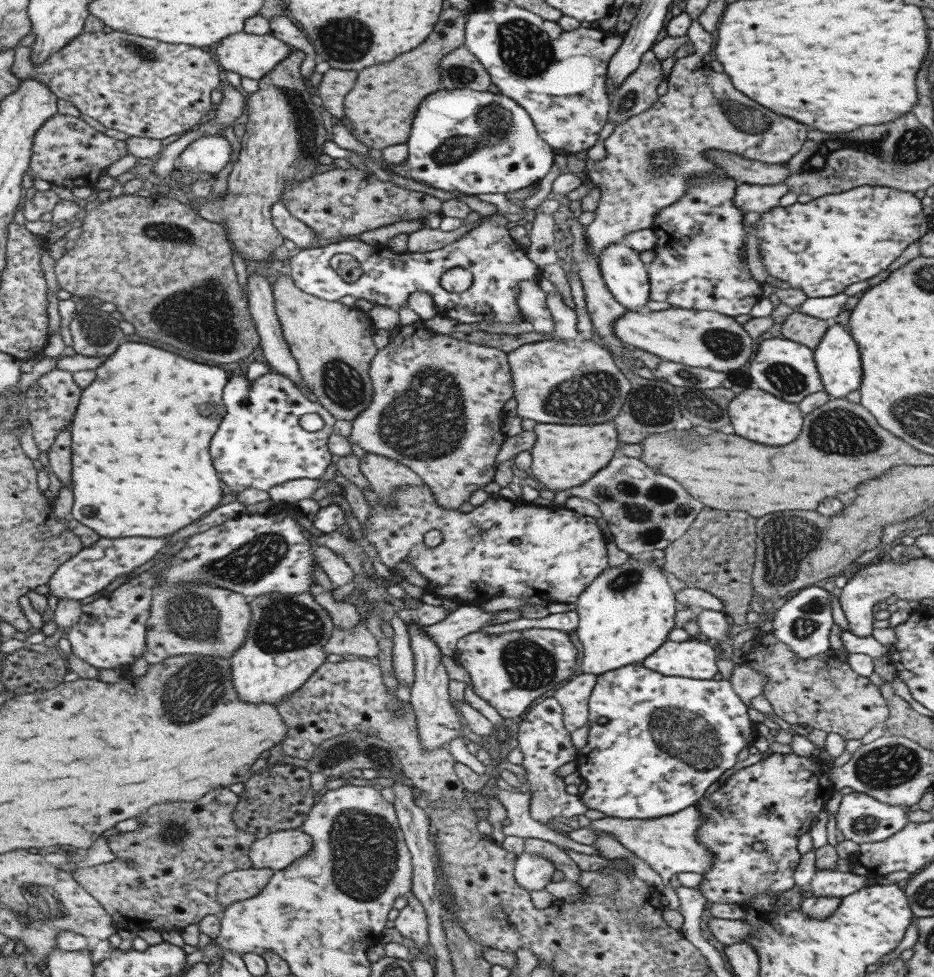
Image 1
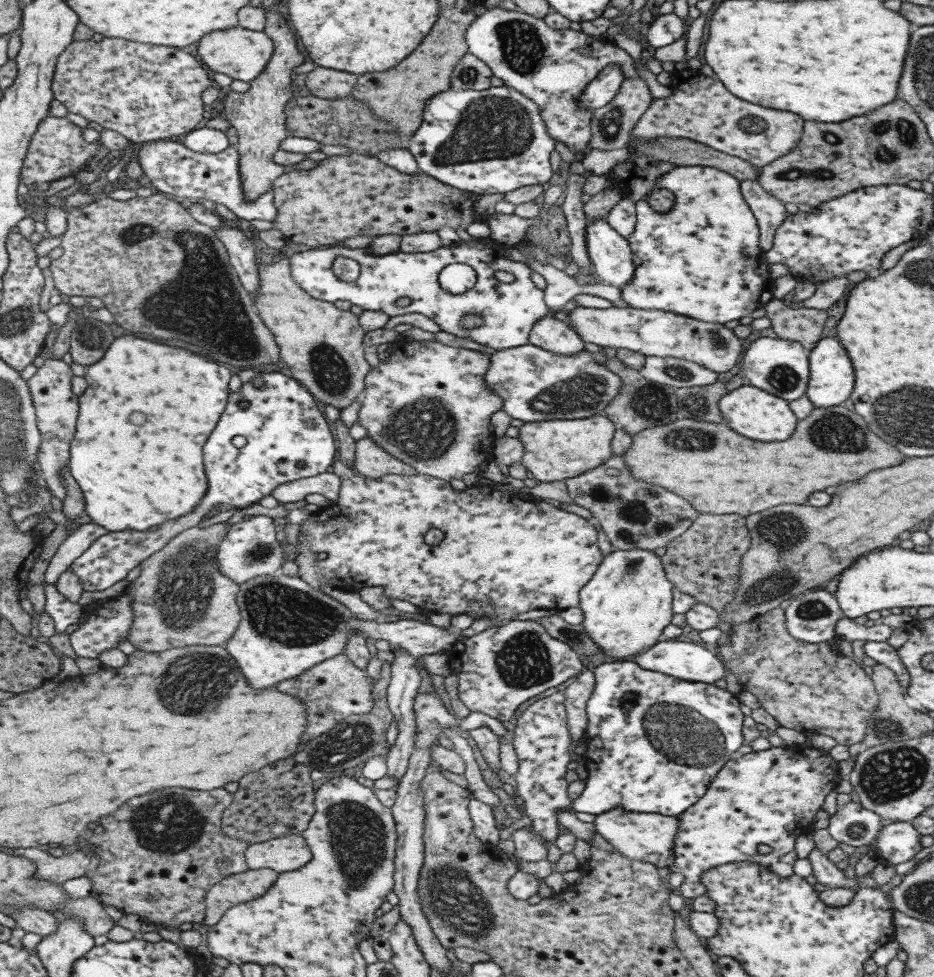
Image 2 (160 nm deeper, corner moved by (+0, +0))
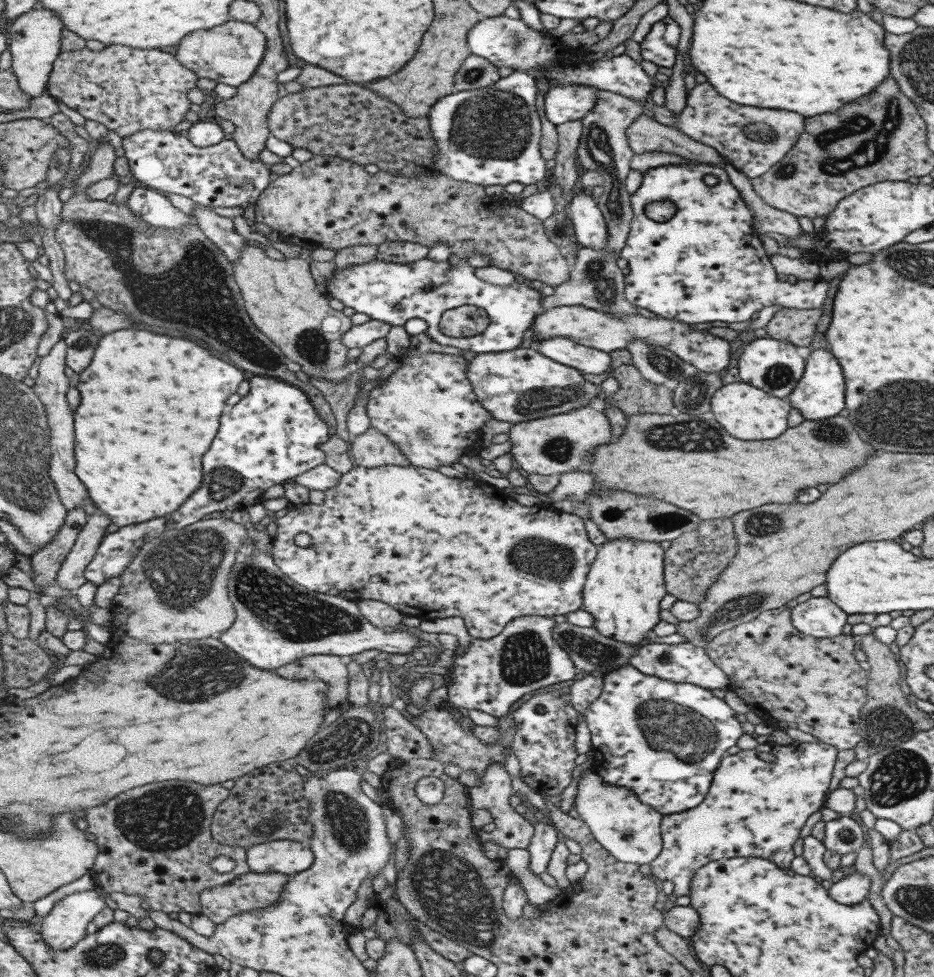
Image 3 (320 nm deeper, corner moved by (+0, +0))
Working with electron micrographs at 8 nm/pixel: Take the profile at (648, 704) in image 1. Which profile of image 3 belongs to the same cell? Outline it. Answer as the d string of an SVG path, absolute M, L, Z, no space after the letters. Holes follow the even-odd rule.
M629 664L617 668L613 672L608 672L602 677L601 693L596 700L593 700L593 703L589 704L583 715L589 734L591 734L590 751L593 752L593 757L591 758L593 761L591 767L593 772L597 773L609 784L631 789L643 804L650 806L655 812L660 812L662 816L689 810L689 808L696 807L704 799L712 779L713 771L719 766L719 762L725 756L726 750L735 746L735 742L743 734L740 723L735 719L735 712L722 699L720 700L712 696L709 690L689 683L673 683L669 680L657 679L656 676L647 676L641 674L641 672Z

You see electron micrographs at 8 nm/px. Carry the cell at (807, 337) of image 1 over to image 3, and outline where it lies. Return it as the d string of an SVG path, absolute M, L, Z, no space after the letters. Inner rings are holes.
M784 308L775 312L764 327L767 338L783 340L803 351L815 332L821 308Z

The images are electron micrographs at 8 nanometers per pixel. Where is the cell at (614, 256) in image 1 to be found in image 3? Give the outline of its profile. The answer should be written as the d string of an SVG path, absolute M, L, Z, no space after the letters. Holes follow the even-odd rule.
M589 190L573 193L566 211L570 216L575 239L583 248L605 248L607 231L605 221Z

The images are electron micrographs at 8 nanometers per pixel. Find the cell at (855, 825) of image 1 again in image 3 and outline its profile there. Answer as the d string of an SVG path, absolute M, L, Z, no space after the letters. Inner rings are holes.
M846 814L824 823L822 845L839 855L856 851L864 841L865 829Z

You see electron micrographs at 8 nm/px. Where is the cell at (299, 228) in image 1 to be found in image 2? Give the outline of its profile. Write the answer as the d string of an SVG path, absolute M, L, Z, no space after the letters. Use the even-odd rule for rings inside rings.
M168 139L154 140L140 143L134 150L134 158L149 182L160 194L180 199L183 202L208 200L219 203L231 211L235 217L246 221L275 220L275 206L272 202L272 189L266 190L253 202L245 202L241 188L240 174L238 173L238 151L232 145L215 154L198 153L186 149L182 141Z

